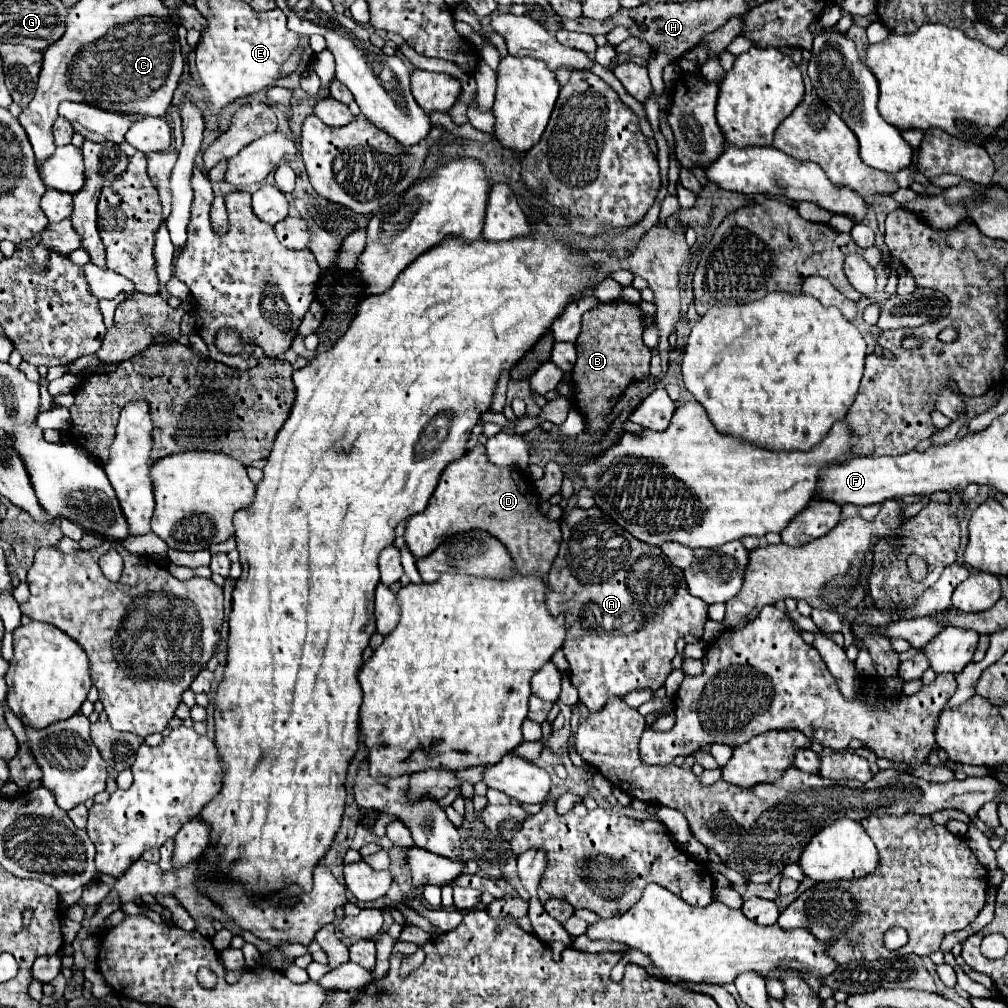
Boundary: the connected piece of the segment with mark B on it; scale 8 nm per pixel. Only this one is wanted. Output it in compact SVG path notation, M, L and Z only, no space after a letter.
M625 301L601 303L583 317L581 335L575 341L577 363L573 367L571 381L575 387L573 403L593 429L605 425L605 417L611 413L613 399L621 397L631 383L649 377L651 351L643 345L643 327L643 315L639 313L639 307Z

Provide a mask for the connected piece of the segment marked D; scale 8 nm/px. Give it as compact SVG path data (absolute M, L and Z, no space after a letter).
M477 445L473 451L445 467L427 509L407 521L405 541L413 557L421 559L433 553L449 535L469 529L485 529L501 539L515 561L515 569L521 575L537 573L539 579L545 579L549 573L561 545L559 521L547 521L539 515L531 483L509 467L489 463L483 445Z

